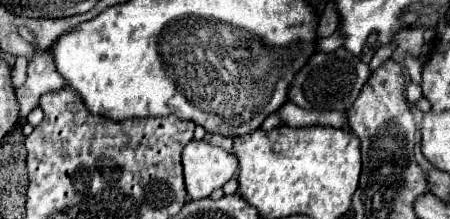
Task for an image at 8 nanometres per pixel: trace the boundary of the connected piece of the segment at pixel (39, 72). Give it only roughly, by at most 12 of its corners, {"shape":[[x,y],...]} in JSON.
{"shape":[[36,47],[28,79],[16,89],[20,119],[44,93],[64,89],[50,51]]}

